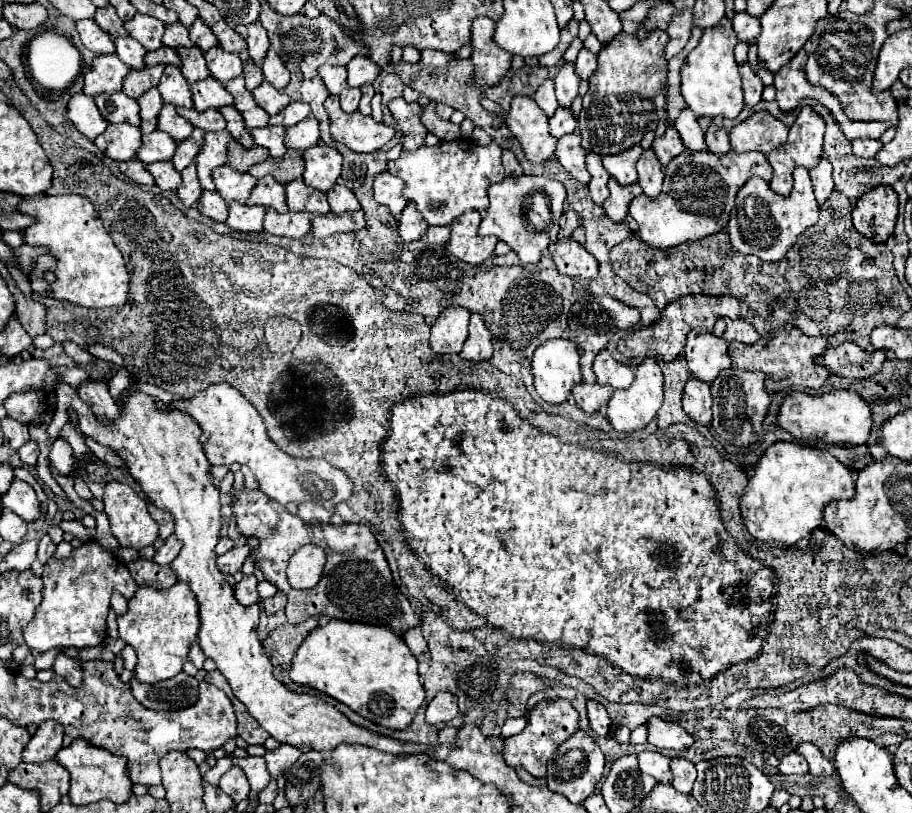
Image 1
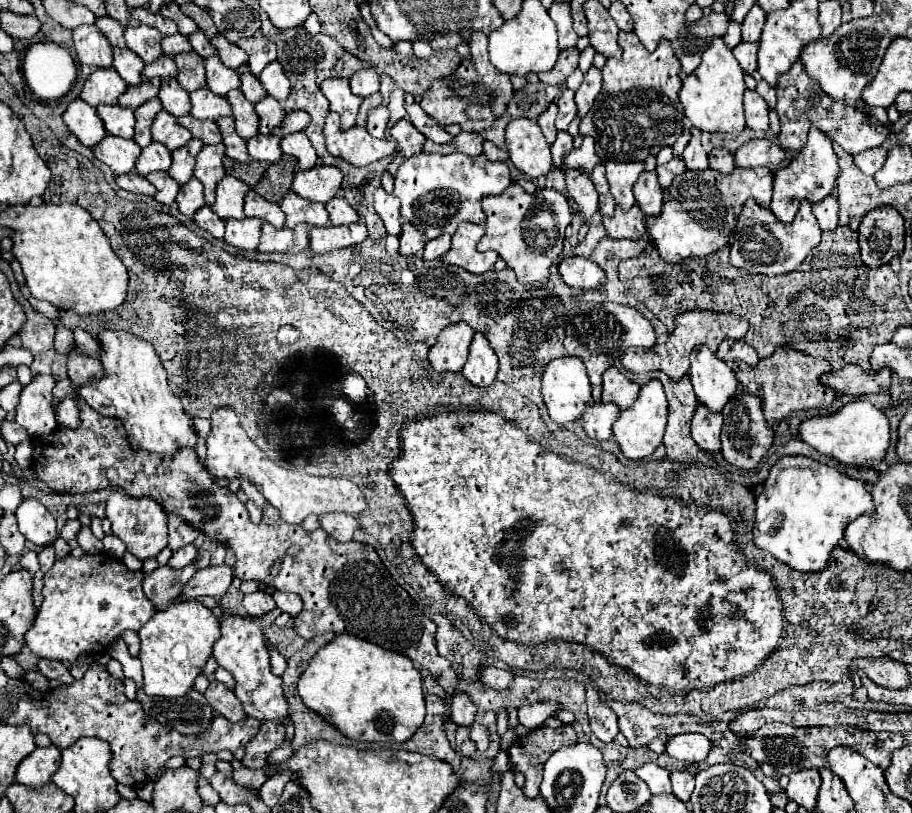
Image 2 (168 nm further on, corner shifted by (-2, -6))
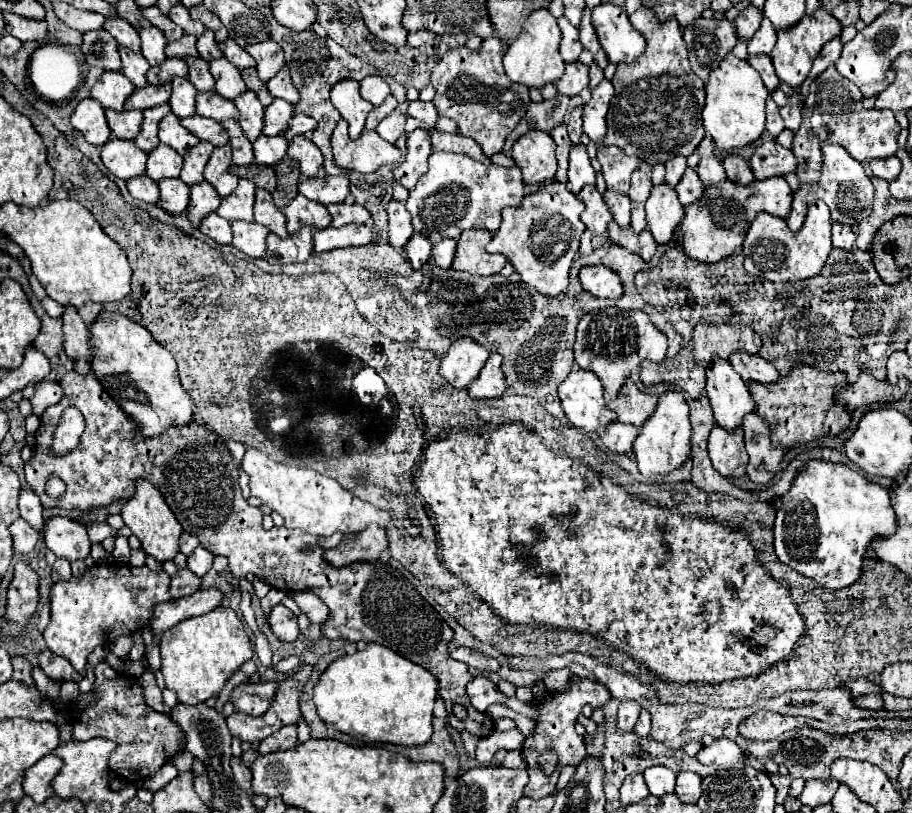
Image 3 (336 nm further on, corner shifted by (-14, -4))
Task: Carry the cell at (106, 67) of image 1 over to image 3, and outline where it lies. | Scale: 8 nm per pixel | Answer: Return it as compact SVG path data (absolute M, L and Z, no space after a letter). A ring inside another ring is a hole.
M104 72L92 86L92 98L98 100L104 108L122 112L126 98L134 92L134 86L122 76L122 72Z

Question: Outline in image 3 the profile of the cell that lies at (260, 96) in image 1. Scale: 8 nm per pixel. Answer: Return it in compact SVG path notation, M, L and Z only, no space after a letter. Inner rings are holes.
M274 100L264 114L264 136L278 136L292 118L292 106L286 100Z

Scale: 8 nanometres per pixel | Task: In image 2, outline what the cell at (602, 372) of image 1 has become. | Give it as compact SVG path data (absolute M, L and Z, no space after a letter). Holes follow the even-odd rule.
M610 366L602 376L602 402L614 402L620 408L632 406L632 402L638 398L640 386L632 380L628 380L616 366Z

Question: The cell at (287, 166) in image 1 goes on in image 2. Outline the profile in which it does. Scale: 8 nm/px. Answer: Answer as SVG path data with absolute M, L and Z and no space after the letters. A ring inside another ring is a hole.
M284 156L282 160L268 166L260 182L254 186L254 192L262 194L270 202L280 202L282 196L292 188L294 170L296 170L296 158Z

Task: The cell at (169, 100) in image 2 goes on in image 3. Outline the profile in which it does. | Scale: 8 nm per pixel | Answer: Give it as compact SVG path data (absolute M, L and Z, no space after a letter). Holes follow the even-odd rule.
M174 78L174 80L172 80L170 106L172 106L172 112L174 112L180 120L196 114L194 96L196 96L196 90L192 88L192 84L190 84L186 78Z

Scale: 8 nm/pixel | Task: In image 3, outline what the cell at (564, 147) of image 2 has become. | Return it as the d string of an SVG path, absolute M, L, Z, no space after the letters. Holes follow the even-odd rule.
M578 144L578 148L570 150L568 190L572 194L578 194L588 184L596 184L596 174L594 174L594 168L590 166L590 158L586 154L586 148L582 144Z

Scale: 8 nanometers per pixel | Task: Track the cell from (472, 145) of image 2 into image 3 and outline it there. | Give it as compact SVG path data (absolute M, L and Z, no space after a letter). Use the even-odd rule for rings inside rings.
M432 128L430 130L430 140L432 140L434 150L458 152L458 154L470 156L472 160L480 160L482 164L490 164L490 158L484 156L482 148L472 138L466 138L466 136L460 136L460 134L446 134L446 132L440 132L440 130Z

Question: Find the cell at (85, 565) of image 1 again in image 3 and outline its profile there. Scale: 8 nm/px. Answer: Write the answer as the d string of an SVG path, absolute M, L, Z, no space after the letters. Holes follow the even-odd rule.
M96 564L86 570L82 578L56 582L50 590L50 624L44 632L48 648L70 660L74 670L82 672L88 654L100 644L112 644L118 636L130 636L138 630L136 622L148 624L150 612L156 604L170 600L170 576L160 570L152 572L148 566L134 568L122 564Z

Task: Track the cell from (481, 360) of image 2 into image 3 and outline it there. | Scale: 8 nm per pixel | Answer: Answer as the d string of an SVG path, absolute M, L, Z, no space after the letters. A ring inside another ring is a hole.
M496 352L490 354L490 358L484 364L480 376L468 386L468 394L472 398L482 400L482 398L498 398L498 396L504 394L506 382L504 382L500 364L502 364L502 356L496 354Z

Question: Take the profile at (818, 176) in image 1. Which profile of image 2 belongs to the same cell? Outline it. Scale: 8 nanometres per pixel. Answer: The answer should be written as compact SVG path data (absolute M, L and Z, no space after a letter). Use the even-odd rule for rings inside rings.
M828 194L812 204L812 212L818 218L822 230L834 230L838 226L838 200L836 194Z

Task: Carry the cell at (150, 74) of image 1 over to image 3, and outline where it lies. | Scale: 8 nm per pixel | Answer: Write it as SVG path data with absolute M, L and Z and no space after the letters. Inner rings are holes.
M168 82L158 84L158 86L146 86L146 88L134 90L130 94L130 98L126 100L124 110L146 110L146 108L164 104L164 102L170 100L170 92L172 92L172 86Z

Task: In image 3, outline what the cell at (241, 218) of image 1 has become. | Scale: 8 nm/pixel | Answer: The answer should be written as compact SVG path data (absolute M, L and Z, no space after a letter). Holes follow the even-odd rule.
M234 222L232 244L250 258L264 258L266 254L266 228L256 222Z

